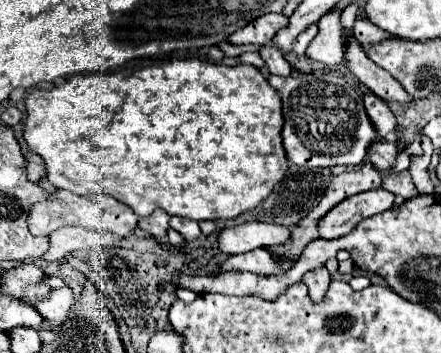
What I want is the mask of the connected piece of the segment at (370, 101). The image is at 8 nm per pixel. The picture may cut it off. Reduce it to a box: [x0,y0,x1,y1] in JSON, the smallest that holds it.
[365,96,397,139]

